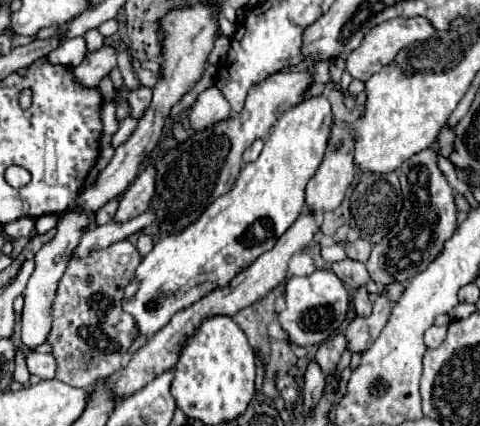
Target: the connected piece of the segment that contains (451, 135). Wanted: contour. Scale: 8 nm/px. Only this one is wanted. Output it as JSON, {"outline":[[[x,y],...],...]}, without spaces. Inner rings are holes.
{"outline":[[[441,127],[437,135],[437,149],[443,157],[449,159],[449,155],[455,151],[455,129],[453,127]]]}

